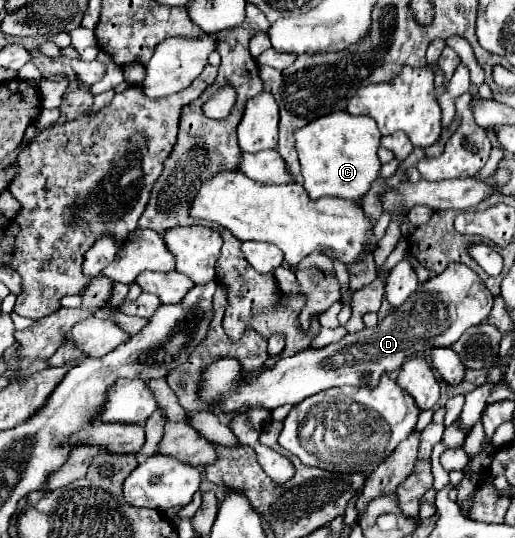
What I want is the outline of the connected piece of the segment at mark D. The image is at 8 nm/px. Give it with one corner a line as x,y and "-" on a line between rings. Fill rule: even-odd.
453,262
441,274
435,274
427,282
419,284
419,288
399,308
391,310
375,328
365,326
363,330
347,334
343,340
325,348
309,348
291,358
281,358
273,368
259,370
253,378
241,374
237,360
221,358
213,362
205,370
205,388
201,388
201,396
205,400
217,400
217,404
227,412
237,412
253,406
275,410
285,402
299,404
301,400
333,386
349,384
375,388
379,378
397,370
405,358
429,352
429,348
451,346
467,328
485,322
491,306
493,296
481,278
465,264
-
329,360
333,360
333,366
327,366

